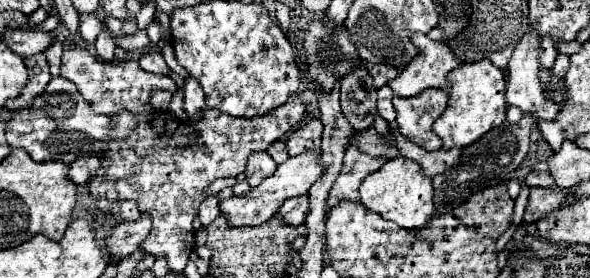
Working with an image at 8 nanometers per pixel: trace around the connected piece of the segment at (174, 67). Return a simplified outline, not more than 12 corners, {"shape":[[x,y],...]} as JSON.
{"shape":[[165,46],[162,55],[172,71],[184,79],[188,72],[176,60],[173,46]]}

